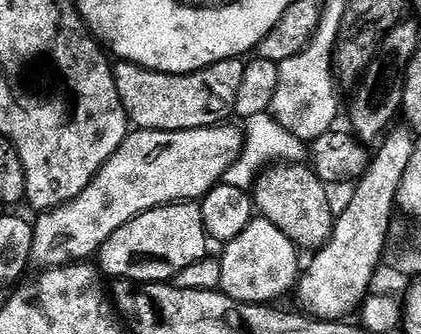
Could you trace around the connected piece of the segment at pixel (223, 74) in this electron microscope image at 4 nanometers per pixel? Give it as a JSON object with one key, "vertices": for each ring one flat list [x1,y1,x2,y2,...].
{"vertices":[[239,58,222,60,216,64,210,64,208,68,203,68,199,72,186,72,183,76,174,76,168,72,155,72,152,68,142,68,140,64,126,62,116,63,113,71,121,107,127,113,130,123,136,129,149,132,199,130,200,128,213,128,230,121,227,119,235,116,235,107,243,94,243,86,247,82,247,64]]}

